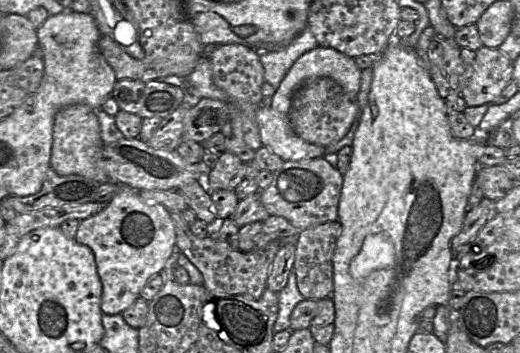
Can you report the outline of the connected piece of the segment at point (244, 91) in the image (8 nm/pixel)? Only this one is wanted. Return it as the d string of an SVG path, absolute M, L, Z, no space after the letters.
M241 44L217 45L208 53L214 84L226 92L229 97L228 102L233 103L237 108L237 115L230 121L232 137L243 141L255 151L263 146L255 119L256 112L261 107L261 87L265 82L264 68L259 55L257 50Z

